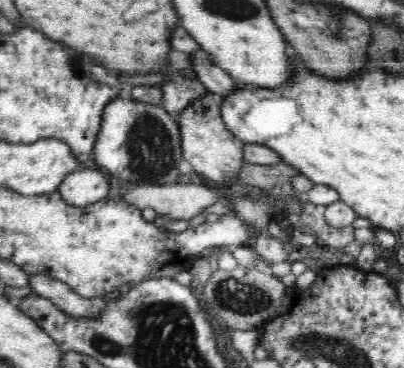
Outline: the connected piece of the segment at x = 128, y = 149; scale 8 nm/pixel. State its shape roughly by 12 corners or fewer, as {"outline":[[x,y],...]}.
{"outline":[[119,94],[94,163],[128,186],[176,184],[179,125]]}

